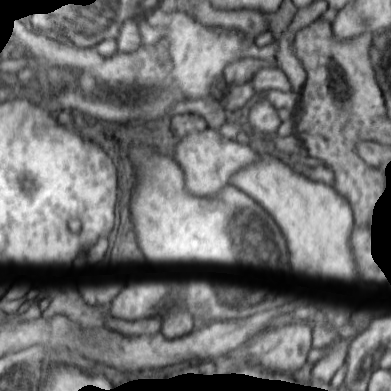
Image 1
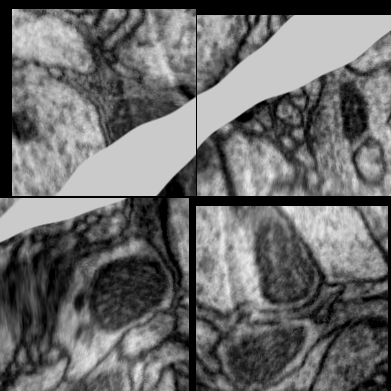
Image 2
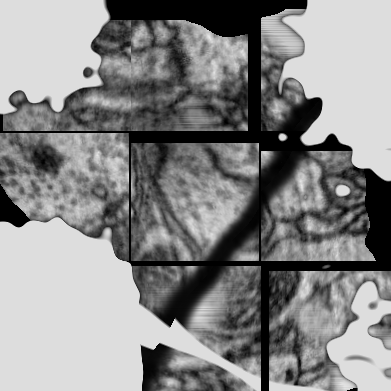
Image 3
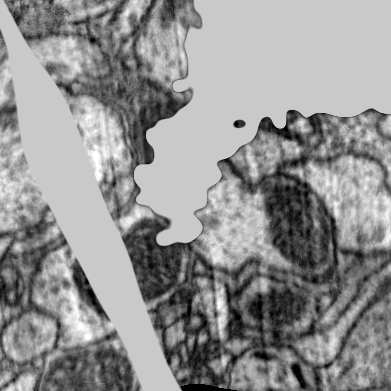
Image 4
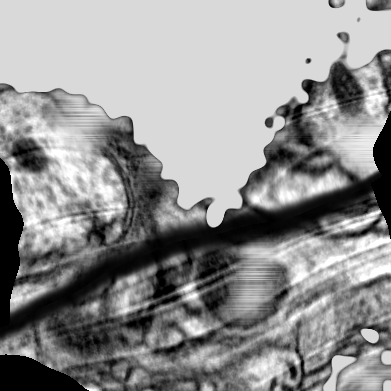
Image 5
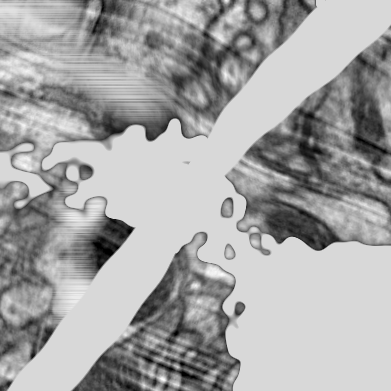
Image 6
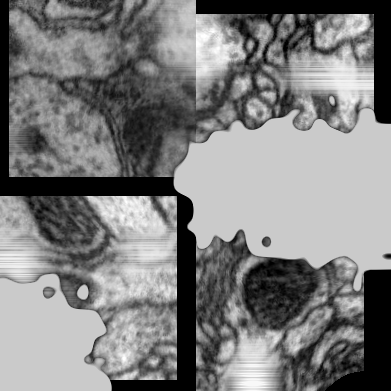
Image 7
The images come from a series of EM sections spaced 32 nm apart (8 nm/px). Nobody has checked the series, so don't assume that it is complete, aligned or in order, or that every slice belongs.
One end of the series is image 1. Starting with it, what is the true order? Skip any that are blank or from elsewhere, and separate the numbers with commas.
1, 3, 5, 7, 2, 6, 4

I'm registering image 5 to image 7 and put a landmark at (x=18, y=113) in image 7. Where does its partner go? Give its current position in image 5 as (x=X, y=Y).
(x=10, y=124)

